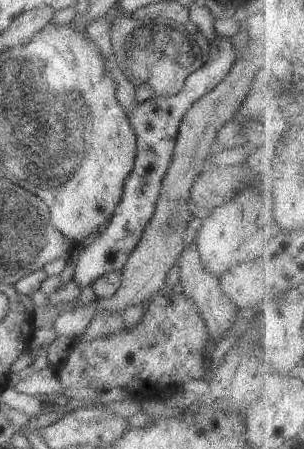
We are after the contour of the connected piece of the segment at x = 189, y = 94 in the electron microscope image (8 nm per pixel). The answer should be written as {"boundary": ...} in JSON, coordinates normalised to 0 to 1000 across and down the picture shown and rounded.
{"boundary":[[[711,82],[688,94],[688,111],[671,143],[628,160],[602,194],[566,214],[510,214],[451,232],[421,261],[447,305],[447,343],[438,372],[401,412],[401,432],[352,501],[257,563],[237,621],[273,639],[306,630],[319,615],[395,601],[418,570],[451,546],[477,501],[497,488],[516,448],[536,392],[556,372],[569,323],[576,323],[589,272],[615,241],[664,212],[694,203],[734,174],[747,171],[776,118],[757,85]]]}

